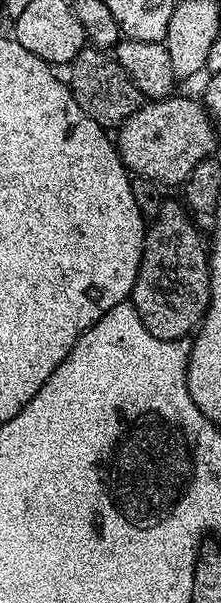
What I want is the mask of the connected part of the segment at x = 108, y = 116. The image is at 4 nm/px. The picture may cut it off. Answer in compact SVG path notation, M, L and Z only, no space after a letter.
M86 48L77 54L77 59L68 67L67 85L72 90L79 108L91 116L99 125L106 128L120 127L143 104L139 88L127 76L124 68L117 63L116 57L96 48Z

